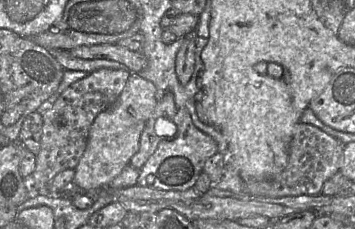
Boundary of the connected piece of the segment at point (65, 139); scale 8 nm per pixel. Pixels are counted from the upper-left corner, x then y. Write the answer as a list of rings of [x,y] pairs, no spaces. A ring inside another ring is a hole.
[[[102,68],[89,73],[85,78],[71,84],[56,100],[54,105],[42,114],[42,137],[40,151],[36,156],[36,167],[32,175],[27,180],[33,191],[40,194],[49,190],[49,184],[53,178],[61,171],[75,169],[78,165],[88,142],[90,127],[95,118],[103,111],[111,107],[123,91],[131,72],[127,69],[113,70]]]

